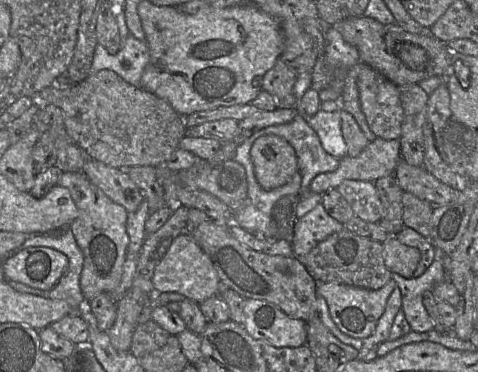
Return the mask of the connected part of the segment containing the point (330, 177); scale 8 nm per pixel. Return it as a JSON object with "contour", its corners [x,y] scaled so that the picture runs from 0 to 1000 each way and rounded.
{"contour":[[[787,371],[751,417],[724,417],[709,427],[707,452],[699,462],[661,473],[649,495],[646,516],[676,522],[703,508],[724,484],[785,489],[824,468],[837,427],[835,376]]]}

